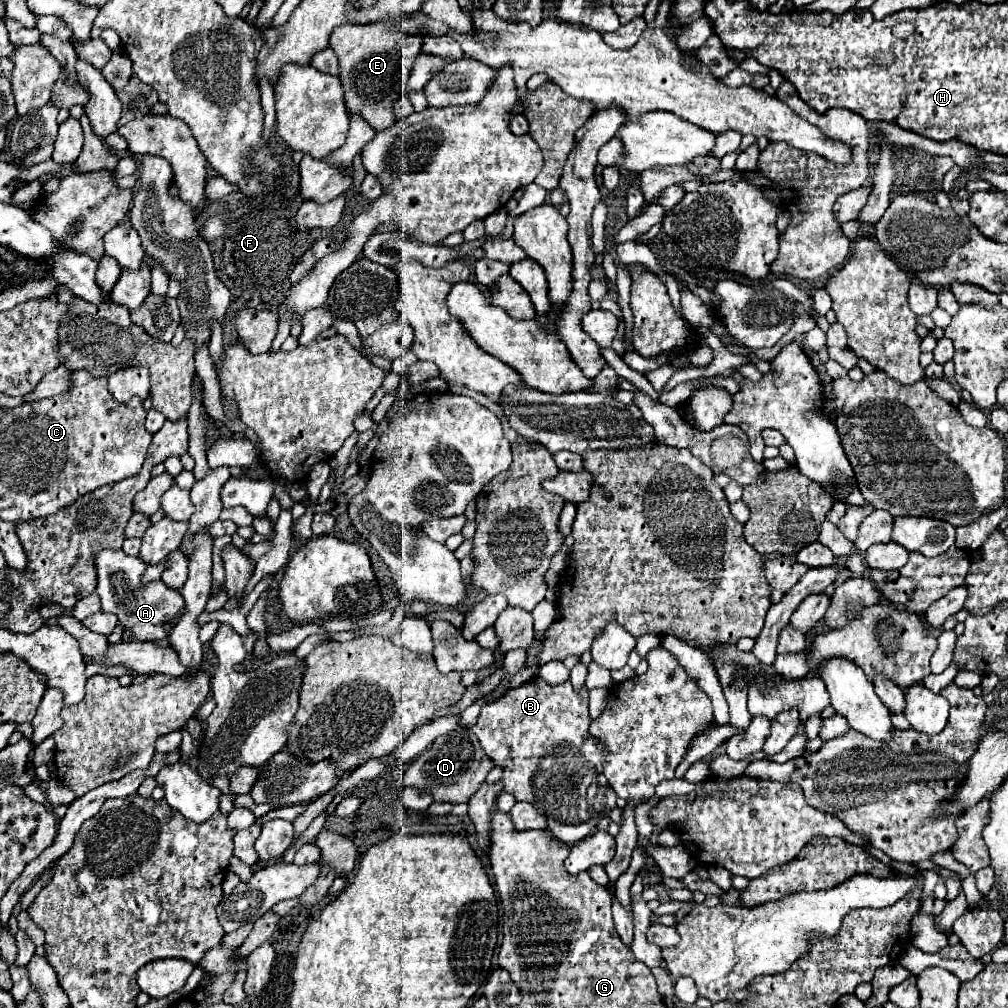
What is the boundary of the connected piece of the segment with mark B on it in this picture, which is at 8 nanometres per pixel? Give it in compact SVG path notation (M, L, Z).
M533 678L519 688L507 690L499 700L485 704L481 708L477 724L469 726L469 730L479 738L483 750L489 754L493 766L503 768L503 792L513 794L517 802L531 802L539 810L539 814L547 818L549 834L553 834L567 846L575 846L583 838L591 836L597 830L599 820L617 806L615 790L611 790L609 782L603 776L607 746L603 746L603 742L589 734L589 726L593 720L589 718L587 702L587 688L577 694L571 682L549 686L541 678Z

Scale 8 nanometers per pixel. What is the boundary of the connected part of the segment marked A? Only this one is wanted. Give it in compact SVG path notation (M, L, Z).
M99 550L95 554L95 570L97 570L97 594L101 598L101 606L107 612L119 616L119 624L133 632L137 642L167 638L171 630L171 618L185 606L183 596L179 590L171 590L163 586L161 580L153 582L151 586L141 586L143 576L143 562L139 558L127 556L123 550Z

